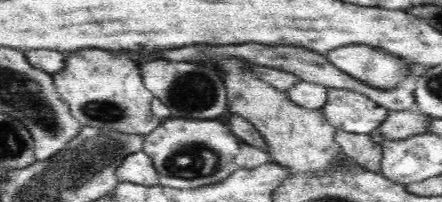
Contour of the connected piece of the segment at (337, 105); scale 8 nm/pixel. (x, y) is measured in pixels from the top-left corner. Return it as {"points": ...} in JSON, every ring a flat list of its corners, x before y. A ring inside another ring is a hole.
{"points":[[336,88,327,89,325,104,319,109,336,129,344,130,347,133,367,135,377,133,381,124,387,120,390,111,360,92]]}

